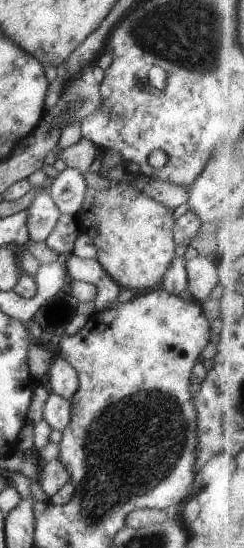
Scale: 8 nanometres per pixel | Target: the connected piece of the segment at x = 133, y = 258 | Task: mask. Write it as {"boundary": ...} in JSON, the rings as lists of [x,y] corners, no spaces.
{"boundary":[[[127,180],[103,190],[85,188],[75,220],[80,232],[88,234],[96,246],[96,260],[118,288],[148,290],[160,286],[160,280],[174,255],[172,225],[174,210],[130,188]]]}

